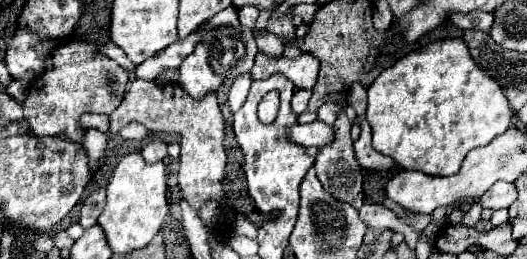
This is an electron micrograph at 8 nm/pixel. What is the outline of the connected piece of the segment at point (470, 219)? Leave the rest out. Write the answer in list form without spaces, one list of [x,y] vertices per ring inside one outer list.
[[[473,204],[471,206],[471,210],[469,212],[465,212],[465,216],[463,216],[463,220],[461,220],[461,224],[463,226],[475,226],[479,220],[481,220],[481,206],[479,204]]]

